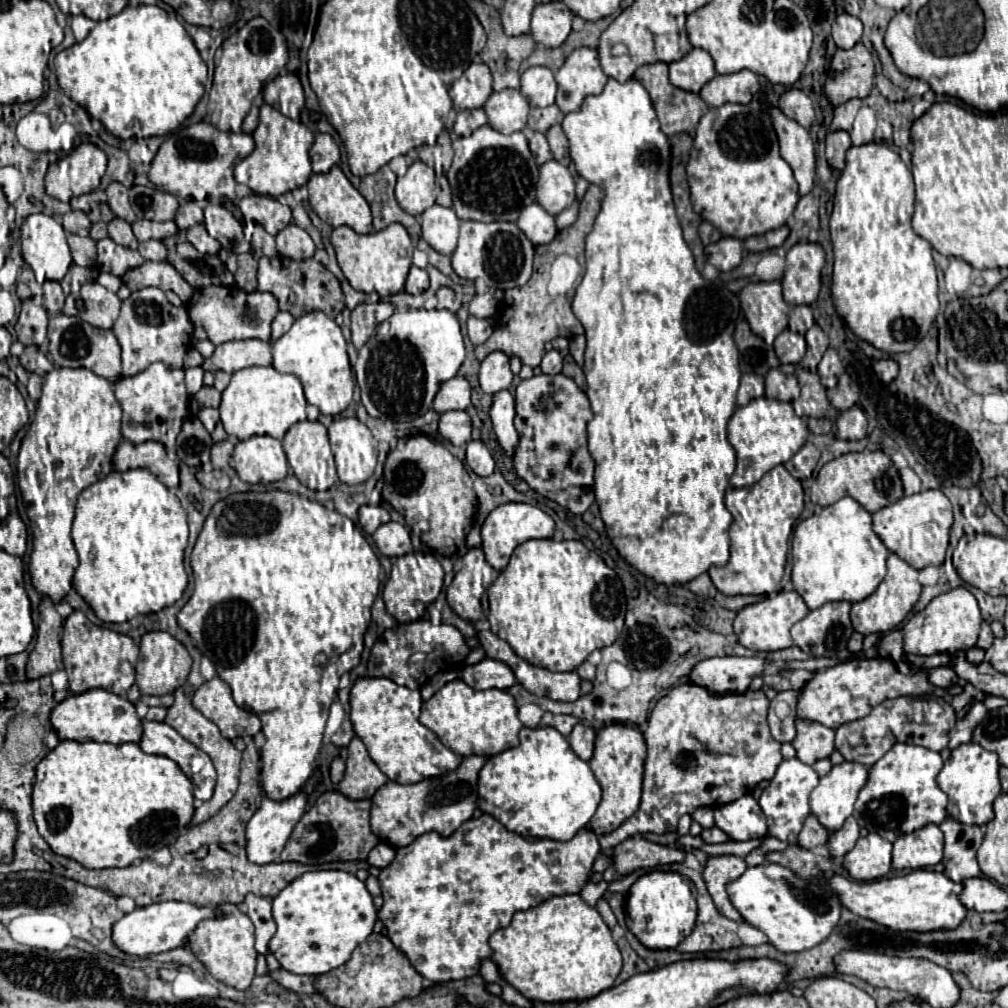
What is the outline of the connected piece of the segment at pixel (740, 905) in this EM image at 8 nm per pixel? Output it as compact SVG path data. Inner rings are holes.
M776 863L748 867L742 877L728 885L732 905L740 911L744 921L762 929L770 945L780 951L806 951L830 937L840 921L840 903L830 891L820 889L808 879L796 877L786 867Z

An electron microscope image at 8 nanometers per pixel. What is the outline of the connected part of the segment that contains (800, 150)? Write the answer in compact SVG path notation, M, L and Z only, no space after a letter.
M778 107L770 109L770 117L772 117L774 131L778 135L780 155L794 171L794 179L800 185L800 195L806 195L810 193L814 183L814 165L816 165L814 141L810 139L804 127L794 123L794 119L782 115Z

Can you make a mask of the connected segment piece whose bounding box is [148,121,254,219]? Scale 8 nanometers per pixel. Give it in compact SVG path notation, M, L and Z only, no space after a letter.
M194 123L182 127L168 135L168 139L160 145L152 167L150 181L176 197L190 197L196 201L218 199L226 209L232 211L236 219L242 219L242 213L234 205L236 201L236 181L234 181L234 163L236 159L244 159L252 153L254 139L246 133L222 133L210 123Z

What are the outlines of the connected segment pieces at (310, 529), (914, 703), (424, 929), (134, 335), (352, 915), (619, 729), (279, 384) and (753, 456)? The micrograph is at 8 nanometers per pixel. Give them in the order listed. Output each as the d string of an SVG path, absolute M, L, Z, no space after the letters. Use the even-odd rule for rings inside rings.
M248 491L248 493L228 495L226 499L218 501L212 507L190 557L190 567L196 581L196 593L182 607L178 625L190 633L190 637L194 639L202 655L206 655L214 663L218 677L230 685L232 697L238 703L238 707L252 711L260 717L262 733L266 735L266 743L262 745L262 751L260 751L262 753L262 789L266 795L270 795L270 799L286 799L294 795L294 791L298 791L298 787L302 787L302 783L306 783L306 779L312 775L312 769L316 765L314 761L322 747L322 737L324 737L324 729L328 721L328 709L338 693L340 675L346 671L352 671L360 663L364 633L370 623L370 607L381 589L381 581L378 579L381 571L380 561L370 549L368 541L362 537L362 533L356 535L358 537L356 543L346 541L342 537L344 537L344 515L340 515L338 511L328 511L320 503L300 497L298 493Z
M896 697L886 699L864 719L844 723L836 729L836 749L846 761L858 761L872 767L894 743L922 745L932 751L942 751L948 745L950 719L936 697Z
M492 815L472 817L450 837L440 837L432 831L396 851L396 859L378 875L384 897L378 917L388 929L388 939L406 953L412 967L424 979L432 983L468 979L480 971L484 959L492 959L488 939L494 931L508 927L516 911L538 907L550 897L582 891L598 851L598 839L590 829L578 831L570 841L524 839L500 825Z
M156 287L134 291L128 299L124 299L120 317L116 319L112 331L122 347L122 377L136 375L156 361L162 361L168 367L182 367L182 359L194 343L194 325L188 311L184 307L174 307Z
M344 871L304 873L274 897L272 911L278 931L270 949L286 971L298 975L324 975L344 965L354 947L372 933L376 921L376 907L366 885Z
M606 725L596 733L596 749L592 759L588 761L600 787L602 787L602 803L590 819L590 829L600 837L614 831L620 823L632 817L640 807L642 795L642 777L644 777L644 759L646 759L646 743L642 731L630 725Z
M246 367L232 373L230 385L222 393L220 421L228 435L236 435L240 441L252 435L270 435L282 439L286 431L306 419L306 397L302 383L294 375L278 373L274 367Z
M760 397L750 401L746 407L738 407L728 421L728 441L734 447L738 459L736 471L730 477L730 485L746 487L756 483L772 467L786 463L806 443L806 437L808 427L804 419L794 413L792 403Z

